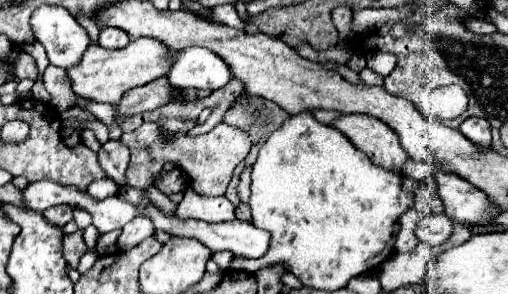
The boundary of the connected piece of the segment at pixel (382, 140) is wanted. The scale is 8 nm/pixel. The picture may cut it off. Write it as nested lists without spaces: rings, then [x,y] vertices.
[[[340,115],[332,125],[364,151],[374,165],[402,173],[408,153],[404,153],[396,133],[386,123],[370,115]]]

